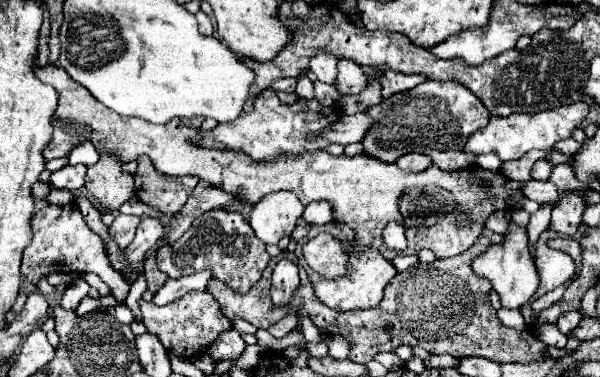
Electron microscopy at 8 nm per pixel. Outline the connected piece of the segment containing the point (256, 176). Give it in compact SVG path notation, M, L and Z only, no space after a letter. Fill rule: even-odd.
M47 65L35 67L37 77L43 83L49 83L59 93L59 107L53 115L53 137L45 147L45 159L67 157L71 147L83 139L91 139L97 151L105 149L109 153L117 153L123 163L135 161L139 155L147 155L155 169L169 177L183 177L183 175L197 175L213 187L223 187L223 191L231 191L239 201L255 205L265 195L275 191L291 191L299 197L303 205L311 201L327 201L333 211L333 219L347 223L355 229L357 237L365 241L365 245L381 249L381 231L389 221L397 221L403 225L403 215L399 211L399 203L407 189L411 187L425 187L429 183L437 187L445 187L455 204L454 211L463 210L471 213L471 227L457 227L455 217L447 219L447 223L435 223L433 227L421 227L415 231L415 253L421 249L431 249L436 257L453 257L463 253L473 245L483 230L486 219L495 211L517 209L517 205L525 199L523 193L509 193L507 183L509 179L501 171L487 171L473 166L455 173L441 171L439 167L431 165L427 171L421 173L407 173L401 171L395 163L383 163L379 159L371 159L369 155L361 153L355 157L333 157L327 151L305 153L297 157L283 157L273 163L255 163L241 151L219 151L219 149L203 149L195 145L191 139L197 135L197 129L189 129L181 125L179 119L169 121L167 125L153 125L143 119L135 117L121 117L115 115L109 107L103 107L83 85L75 83L65 69Z

